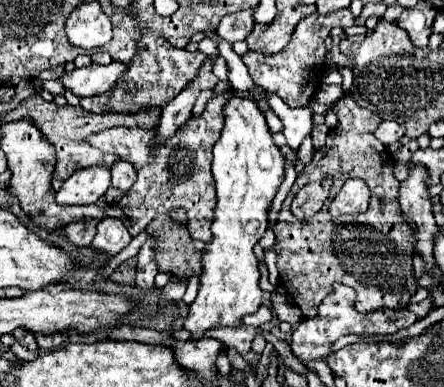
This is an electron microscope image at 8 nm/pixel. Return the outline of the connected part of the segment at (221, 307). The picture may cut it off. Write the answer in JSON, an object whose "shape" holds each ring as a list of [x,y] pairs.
{"shape":[[[232,94],[232,98],[226,102],[226,108],[224,108],[224,122],[226,124],[224,124],[220,140],[214,146],[214,160],[212,160],[212,174],[214,174],[216,194],[218,194],[218,206],[216,206],[214,224],[212,224],[214,238],[204,248],[204,258],[202,258],[204,272],[200,276],[202,286],[198,290],[196,300],[189,305],[188,318],[184,320],[184,328],[192,334],[194,340],[204,338],[204,334],[218,324],[238,328],[242,326],[244,316],[254,314],[260,308],[262,290],[258,286],[260,272],[258,272],[258,260],[254,256],[254,244],[264,236],[268,228],[268,208],[284,176],[282,152],[272,142],[264,116],[252,98]]]}

